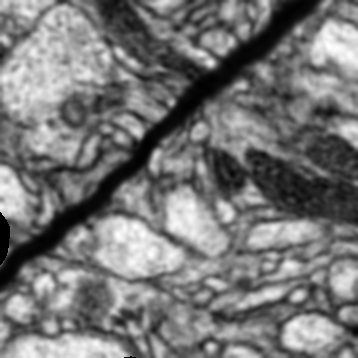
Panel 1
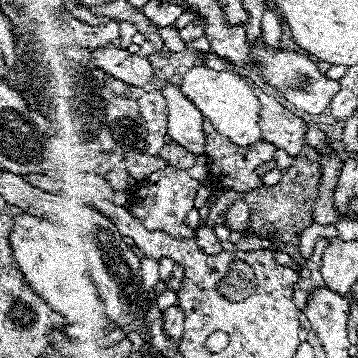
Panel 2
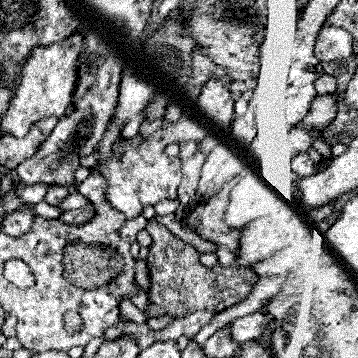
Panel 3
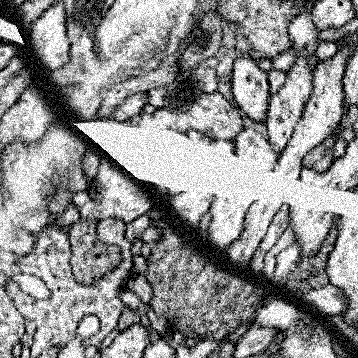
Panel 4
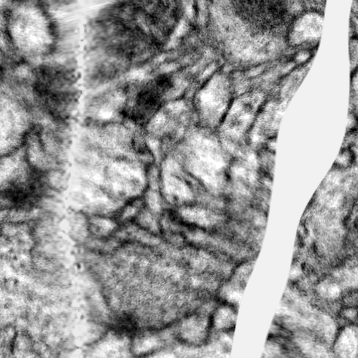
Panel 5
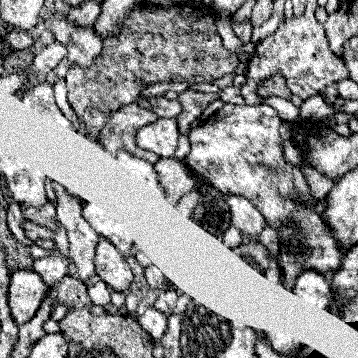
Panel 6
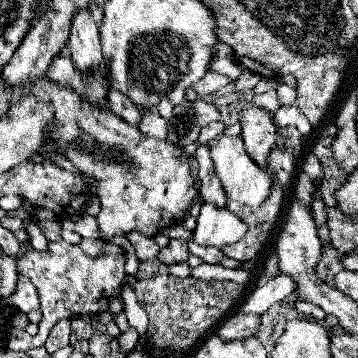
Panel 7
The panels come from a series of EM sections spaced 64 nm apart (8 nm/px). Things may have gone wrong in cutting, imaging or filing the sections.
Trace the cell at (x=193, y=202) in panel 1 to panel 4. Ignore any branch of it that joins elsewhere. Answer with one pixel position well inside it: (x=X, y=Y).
(x=189, y=205)

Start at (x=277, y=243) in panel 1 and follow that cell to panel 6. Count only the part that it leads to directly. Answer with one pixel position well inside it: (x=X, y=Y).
(x=112, y=268)

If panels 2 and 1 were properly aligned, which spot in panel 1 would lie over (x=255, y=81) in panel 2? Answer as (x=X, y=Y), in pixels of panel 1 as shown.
(x=124, y=280)

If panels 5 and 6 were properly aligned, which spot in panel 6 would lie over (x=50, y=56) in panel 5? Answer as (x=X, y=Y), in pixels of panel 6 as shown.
(x=298, y=277)

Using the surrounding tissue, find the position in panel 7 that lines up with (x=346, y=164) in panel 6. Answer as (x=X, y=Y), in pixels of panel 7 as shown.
(x=30, y=168)

